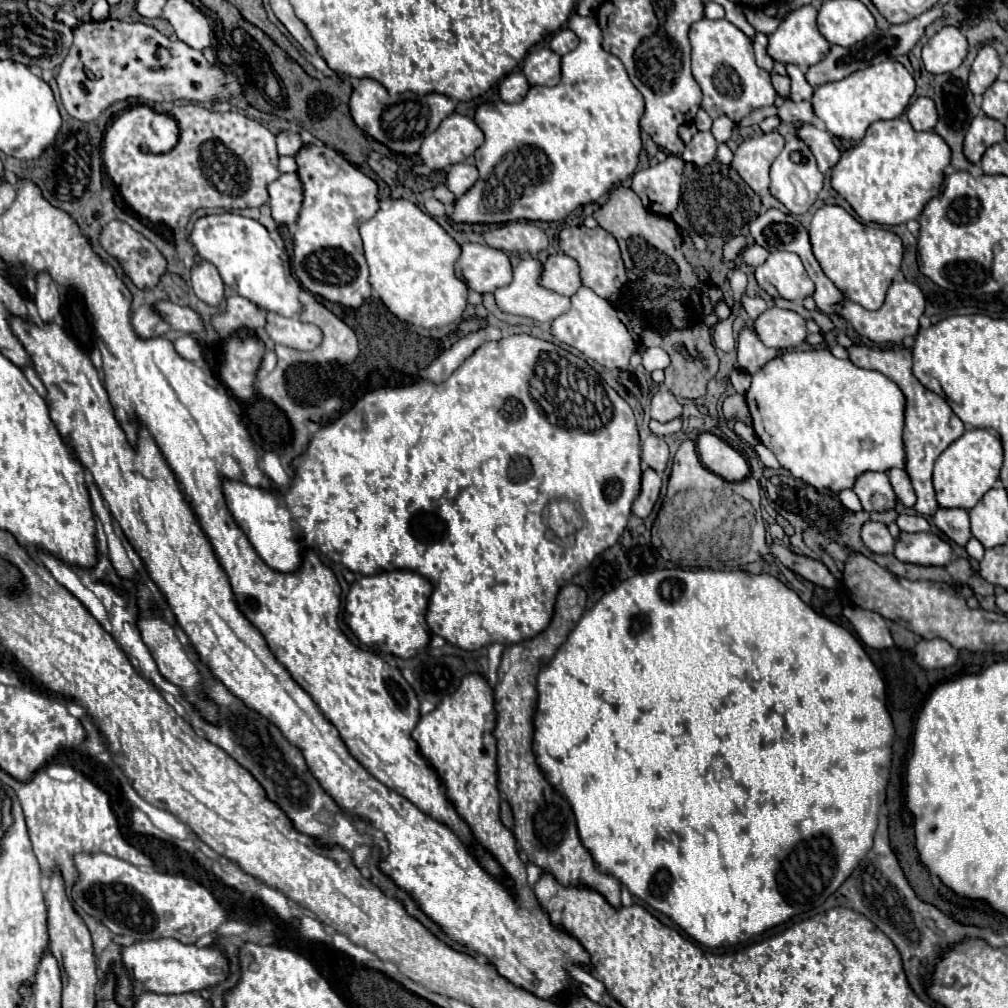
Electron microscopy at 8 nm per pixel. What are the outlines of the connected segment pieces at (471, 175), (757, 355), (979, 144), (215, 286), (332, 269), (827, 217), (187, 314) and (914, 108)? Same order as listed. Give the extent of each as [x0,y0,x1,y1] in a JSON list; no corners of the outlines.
[[448,162,478,196],[736,326,778,374],[964,112,1006,164],[190,258,224,304],[294,142,378,308],[808,206,904,310],[154,300,202,334],[906,96,938,130]]

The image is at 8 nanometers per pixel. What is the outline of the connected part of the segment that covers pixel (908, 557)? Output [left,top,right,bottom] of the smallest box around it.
[896,532,952,566]

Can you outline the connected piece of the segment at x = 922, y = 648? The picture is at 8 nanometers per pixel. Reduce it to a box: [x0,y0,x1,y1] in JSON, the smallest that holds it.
[914,638,958,668]

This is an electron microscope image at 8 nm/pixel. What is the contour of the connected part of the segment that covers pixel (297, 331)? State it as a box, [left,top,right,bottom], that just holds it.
[266,312,322,350]

